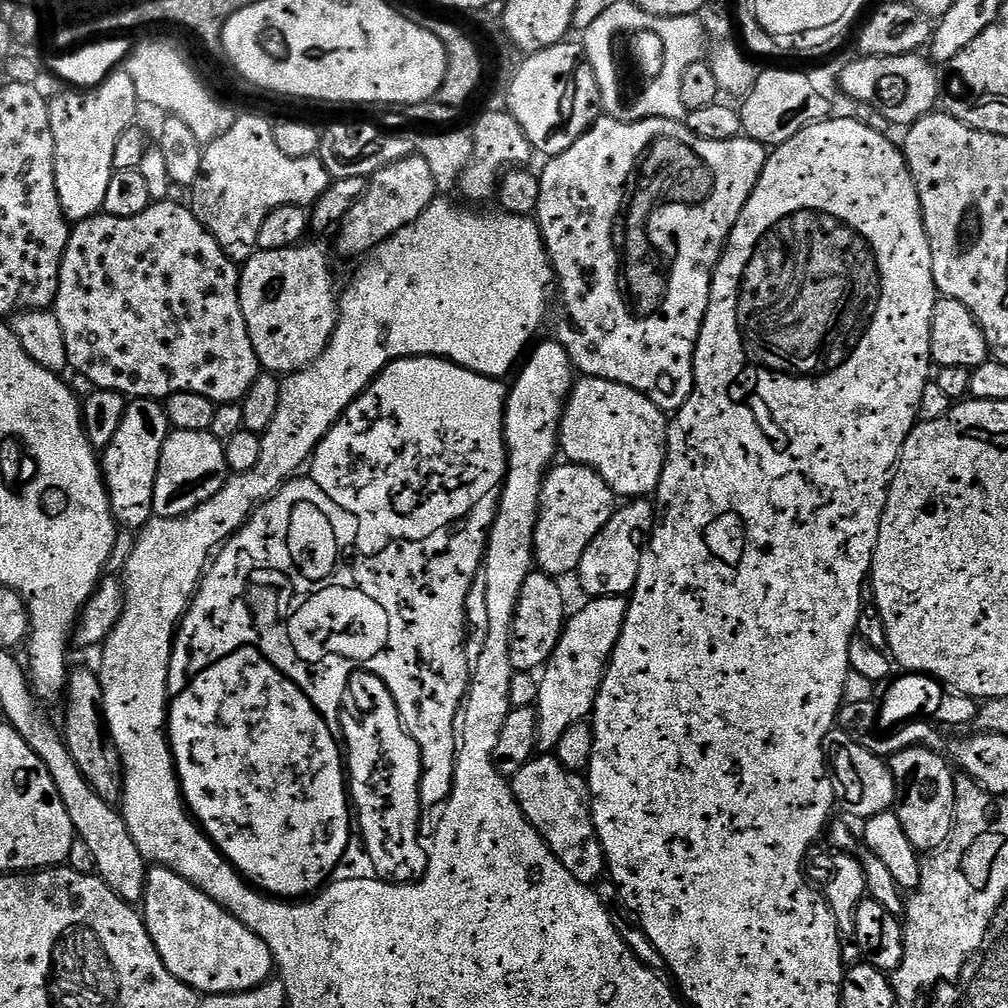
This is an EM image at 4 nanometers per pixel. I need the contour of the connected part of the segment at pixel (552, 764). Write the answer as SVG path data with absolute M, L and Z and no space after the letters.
M540 754L522 766L510 783L522 814L538 829L558 862L562 862L578 882L595 885L605 875L606 861L592 824L592 797L587 779L581 773L566 770L555 755Z

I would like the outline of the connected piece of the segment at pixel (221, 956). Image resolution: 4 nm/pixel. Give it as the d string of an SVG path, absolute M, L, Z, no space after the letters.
M152 866L142 901L144 925L162 962L197 994L245 992L269 979L274 961L266 942L174 870Z

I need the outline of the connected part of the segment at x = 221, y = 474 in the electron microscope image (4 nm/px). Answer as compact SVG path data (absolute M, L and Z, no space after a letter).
M169 431L162 446L162 458L158 462L158 474L154 482L153 513L162 520L195 512L202 502L214 498L214 494L222 490L229 475L224 445L214 439L211 432Z

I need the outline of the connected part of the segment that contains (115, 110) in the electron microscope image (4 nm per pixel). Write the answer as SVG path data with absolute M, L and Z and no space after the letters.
M126 70L111 72L93 88L69 87L48 100L50 130L54 130L54 170L58 186L58 202L69 222L79 222L97 215L106 202L106 189L114 171L114 146L118 138L137 123L136 108L141 107L138 90L134 90L134 78Z

